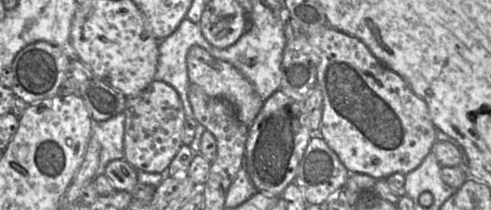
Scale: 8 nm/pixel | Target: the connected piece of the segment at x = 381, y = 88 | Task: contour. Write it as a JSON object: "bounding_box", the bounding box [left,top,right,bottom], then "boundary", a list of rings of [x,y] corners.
{"bounding_box":[305,26,436,179],"boundary":[[[330,26],[307,30],[305,36],[317,71],[317,86],[323,97],[323,113],[319,134],[337,154],[349,172],[386,179],[394,173],[406,175],[416,169],[431,151],[436,139],[428,105],[416,95],[408,83],[378,60],[358,38]]]}

